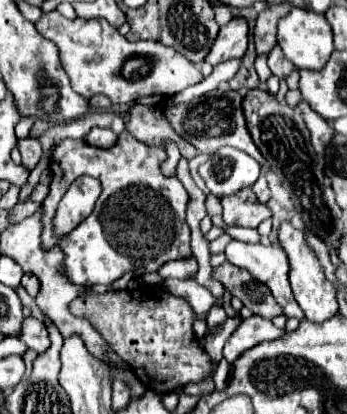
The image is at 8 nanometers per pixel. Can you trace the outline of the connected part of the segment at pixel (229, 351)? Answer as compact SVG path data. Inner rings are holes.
M251 316L247 320L243 320L239 324L239 328L231 334L231 338L225 342L223 348L223 358L227 362L233 362L239 352L245 352L247 348L265 342L265 340L277 340L283 336L283 330L275 328L271 320L259 318L259 316Z

